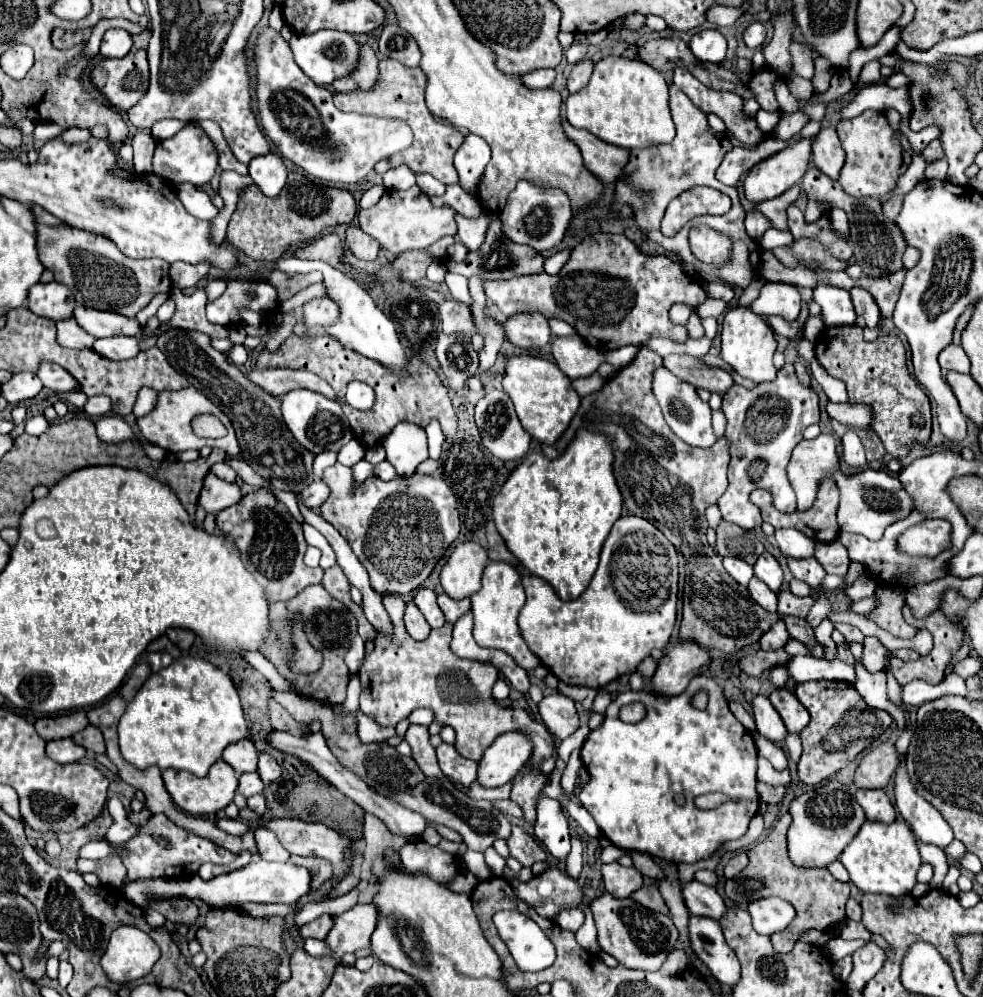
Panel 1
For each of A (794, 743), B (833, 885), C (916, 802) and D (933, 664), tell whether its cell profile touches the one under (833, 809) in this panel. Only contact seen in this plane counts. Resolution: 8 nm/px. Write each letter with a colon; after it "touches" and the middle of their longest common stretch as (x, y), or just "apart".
A: apart
B: touches (787, 850)
C: apart
D: apart

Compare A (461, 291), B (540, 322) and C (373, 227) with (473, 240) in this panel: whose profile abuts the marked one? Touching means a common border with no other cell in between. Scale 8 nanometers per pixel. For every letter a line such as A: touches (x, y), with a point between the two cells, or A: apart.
A: apart
B: apart
C: touches (457, 225)

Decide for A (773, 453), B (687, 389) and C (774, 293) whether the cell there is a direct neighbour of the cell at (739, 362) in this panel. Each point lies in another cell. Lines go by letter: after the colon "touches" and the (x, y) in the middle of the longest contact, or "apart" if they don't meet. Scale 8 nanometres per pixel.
A: touches (769, 380)
B: apart
C: touches (755, 312)

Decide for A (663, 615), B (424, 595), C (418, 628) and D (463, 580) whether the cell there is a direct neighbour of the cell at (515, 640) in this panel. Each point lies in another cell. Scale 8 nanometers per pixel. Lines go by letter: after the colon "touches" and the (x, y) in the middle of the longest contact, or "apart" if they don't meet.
A: touches (520, 627)
B: apart
C: apart
D: touches (481, 579)

